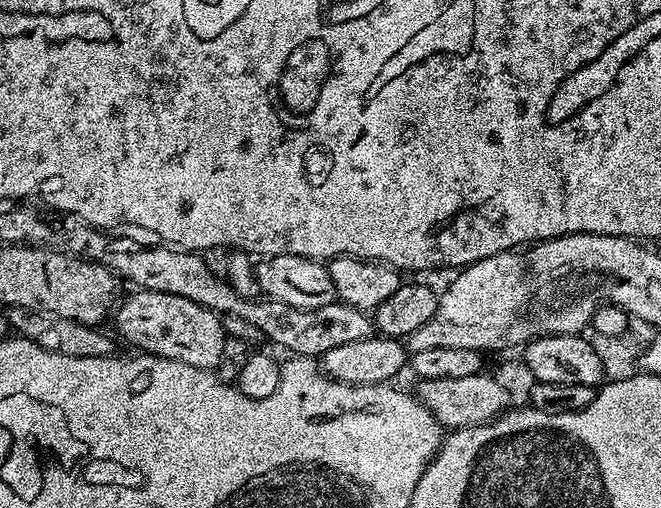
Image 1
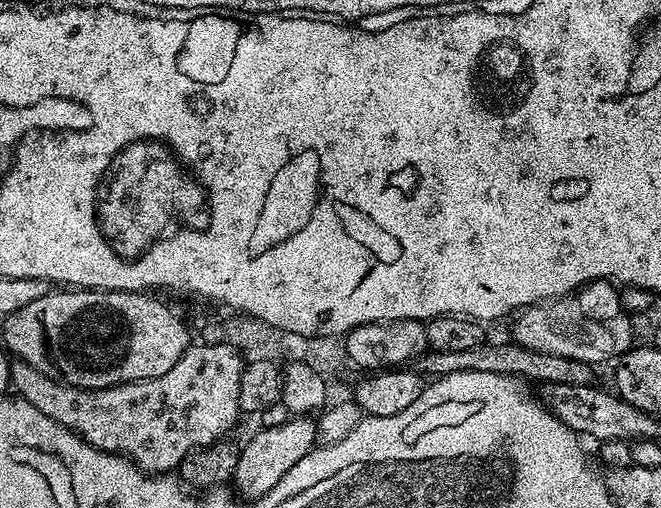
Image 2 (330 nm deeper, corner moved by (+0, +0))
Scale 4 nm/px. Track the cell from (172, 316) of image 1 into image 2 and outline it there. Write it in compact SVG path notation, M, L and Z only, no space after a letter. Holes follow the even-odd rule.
M51 290L45 297L6 316L3 347L15 359L34 366L34 370L55 374L70 388L109 388L115 384L158 378L158 374L166 374L188 349L190 328L152 296L155 295L144 292Z

